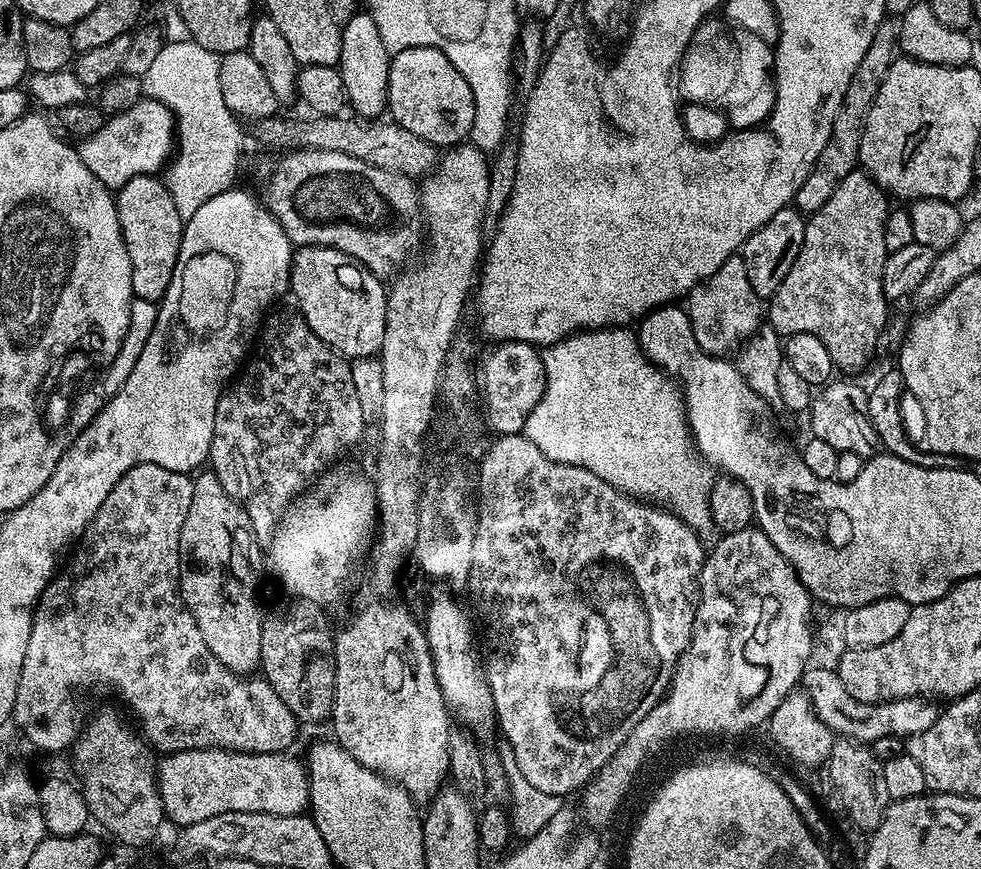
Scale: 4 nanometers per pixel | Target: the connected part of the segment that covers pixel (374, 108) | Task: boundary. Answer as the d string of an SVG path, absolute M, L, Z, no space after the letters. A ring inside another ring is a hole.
M357 10L350 22L341 27L340 37L342 54L338 69L344 83L347 103L356 111L353 113L357 117L368 122L375 121L385 115L388 106L388 83L392 65L392 56L386 50L386 42L382 42L382 34L378 34L378 22L374 22L371 12Z

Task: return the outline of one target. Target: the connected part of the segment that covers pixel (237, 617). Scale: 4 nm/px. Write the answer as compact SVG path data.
M204 471L192 481L194 502L182 526L180 597L198 622L210 652L237 676L247 677L261 667L265 623L256 597L256 576L252 573L252 527L246 510L226 494L226 486L218 482L215 472Z

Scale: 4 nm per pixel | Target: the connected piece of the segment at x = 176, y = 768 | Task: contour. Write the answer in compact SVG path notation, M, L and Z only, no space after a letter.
M223 748L190 750L165 755L158 764L158 787L164 797L164 811L169 821L187 826L214 814L261 812L279 816L299 816L310 804L310 777L303 759L286 752L226 752Z

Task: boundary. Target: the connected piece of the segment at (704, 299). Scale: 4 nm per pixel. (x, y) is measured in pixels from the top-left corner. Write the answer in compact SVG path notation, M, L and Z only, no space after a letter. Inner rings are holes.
M743 255L726 258L710 278L694 285L686 297L686 311L701 351L715 358L727 357L727 352L735 353L762 324L762 300L754 294L750 278L746 278Z

